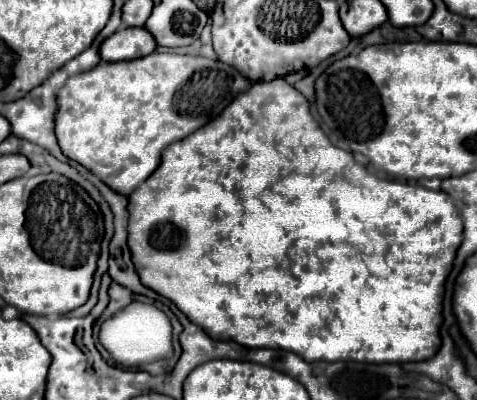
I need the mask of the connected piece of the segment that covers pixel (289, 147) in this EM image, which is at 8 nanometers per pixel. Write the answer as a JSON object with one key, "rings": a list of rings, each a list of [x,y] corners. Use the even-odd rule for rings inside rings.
{"rings":[[[285,80],[257,82],[249,92],[241,92],[217,120],[211,120],[205,128],[199,128],[185,140],[165,148],[157,172],[129,194],[127,244],[141,282],[175,302],[175,306],[189,320],[201,324],[213,340],[233,340],[245,348],[281,348],[295,352],[309,362],[419,362],[431,358],[441,346],[439,324],[443,284],[461,244],[461,218],[457,216],[457,208],[453,208],[453,200],[449,200],[443,190],[427,190],[418,181],[377,170],[365,154],[351,152],[339,140],[333,140],[329,128],[317,124],[309,114],[309,102],[303,94]]]}

